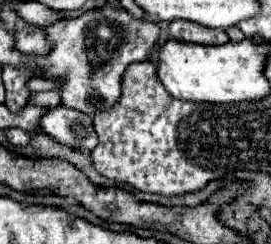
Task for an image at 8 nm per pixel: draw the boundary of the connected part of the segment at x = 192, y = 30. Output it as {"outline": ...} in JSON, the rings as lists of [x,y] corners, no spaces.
{"outline":[[[172,20],[170,22],[170,36],[188,42],[188,44],[226,44],[226,32],[214,32],[212,28],[202,28],[200,24],[190,24],[188,20]]]}

